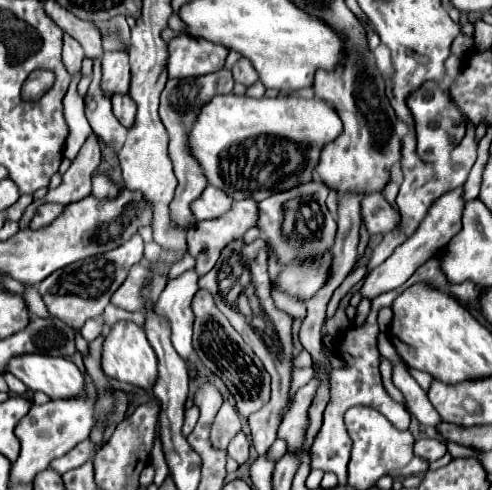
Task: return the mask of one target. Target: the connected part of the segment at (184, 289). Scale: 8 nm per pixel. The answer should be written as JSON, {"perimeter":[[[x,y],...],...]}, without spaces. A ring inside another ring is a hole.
{"perimeter":[[[186,271],[180,277],[168,281],[166,289],[162,291],[158,303],[156,303],[156,315],[164,317],[170,325],[170,341],[172,347],[180,357],[192,355],[192,293],[196,293],[198,287],[198,275],[194,271]]]}

